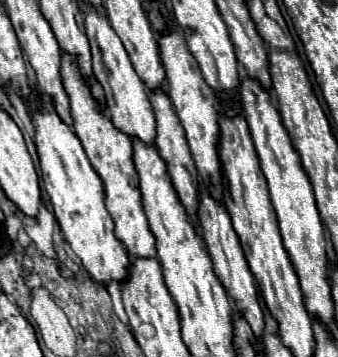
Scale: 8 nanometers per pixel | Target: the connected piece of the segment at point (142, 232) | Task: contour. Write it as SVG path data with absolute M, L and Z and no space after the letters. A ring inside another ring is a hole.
M62 55L62 81L64 81L66 93L70 97L70 107L72 107L72 117L74 117L74 133L80 139L94 171L100 175L102 183L104 183L106 209L112 215L116 239L126 247L126 251L132 259L156 257L156 239L148 227L148 219L146 219L146 213L142 207L140 179L138 179L134 159L132 159L132 139L126 137L124 133L120 133L112 125L108 115L92 99L86 79L78 71L74 55Z

